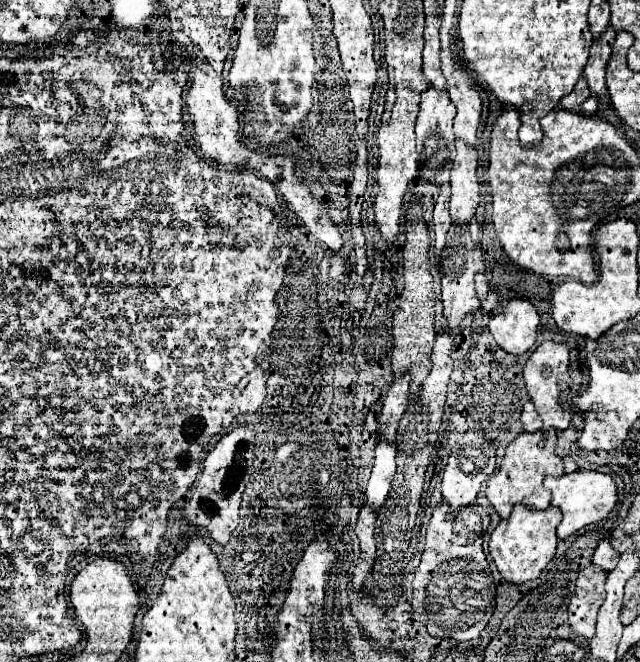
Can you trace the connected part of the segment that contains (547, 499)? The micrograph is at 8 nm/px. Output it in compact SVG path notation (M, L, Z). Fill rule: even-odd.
M521 432L505 450L499 472L495 472L487 482L487 498L501 518L509 518L515 504L525 504L537 510L545 510L551 504L551 492L543 488L547 474L563 476L563 460L555 454L555 432Z

